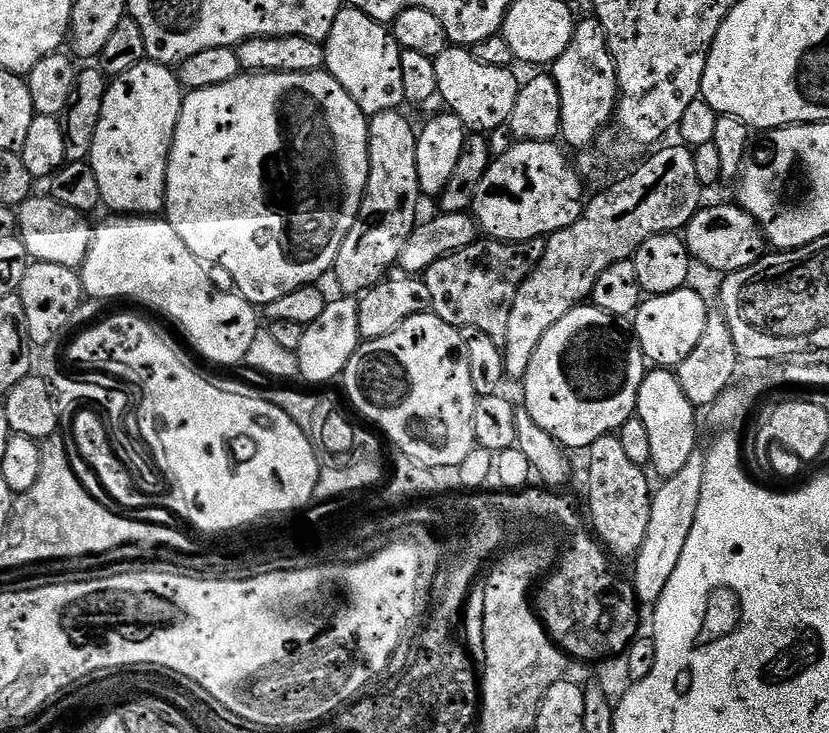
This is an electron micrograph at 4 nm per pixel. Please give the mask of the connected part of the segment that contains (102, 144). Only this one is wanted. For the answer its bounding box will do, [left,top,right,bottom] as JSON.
[88,59,186,217]

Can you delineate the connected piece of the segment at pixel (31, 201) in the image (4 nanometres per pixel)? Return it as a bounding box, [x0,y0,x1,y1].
[14,194,92,269]

